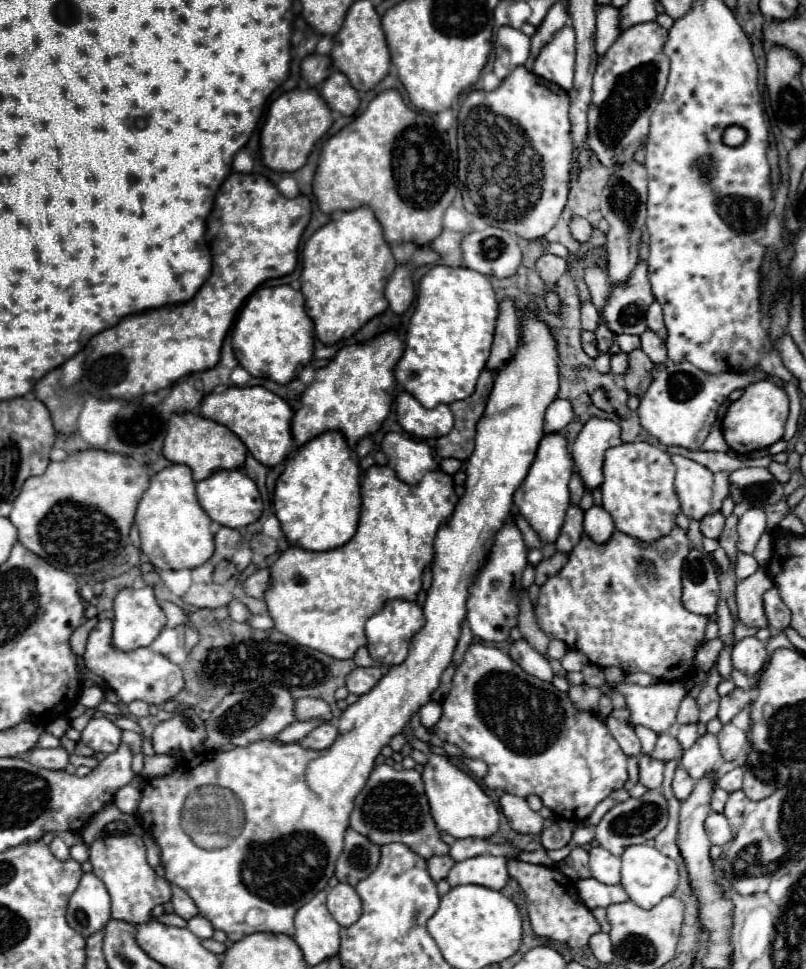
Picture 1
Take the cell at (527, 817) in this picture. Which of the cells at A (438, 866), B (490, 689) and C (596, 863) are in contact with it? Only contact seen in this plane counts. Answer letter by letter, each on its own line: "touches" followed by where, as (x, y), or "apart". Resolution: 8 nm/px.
A: apart
B: touches (515, 794)
C: apart

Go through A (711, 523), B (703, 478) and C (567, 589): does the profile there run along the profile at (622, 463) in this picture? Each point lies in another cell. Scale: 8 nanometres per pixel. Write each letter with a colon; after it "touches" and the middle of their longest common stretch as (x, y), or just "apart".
A: apart
B: touches (674, 483)
C: touches (637, 538)

